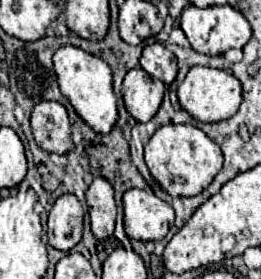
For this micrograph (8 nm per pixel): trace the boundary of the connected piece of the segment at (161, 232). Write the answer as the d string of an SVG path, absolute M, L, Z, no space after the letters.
M149 187L125 191L123 209L125 233L129 239L139 241L163 239L175 219L173 207L159 199Z

